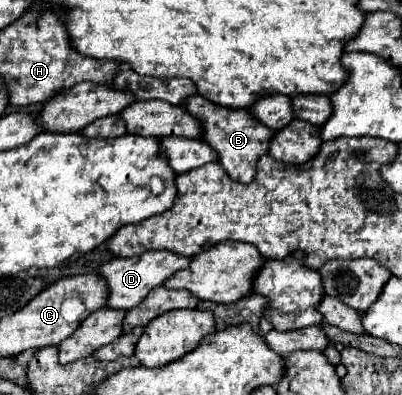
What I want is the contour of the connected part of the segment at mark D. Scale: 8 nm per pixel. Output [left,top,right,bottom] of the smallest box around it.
[98,251,190,309]

